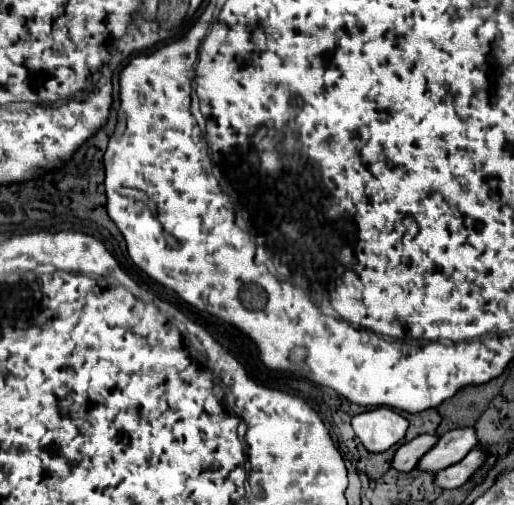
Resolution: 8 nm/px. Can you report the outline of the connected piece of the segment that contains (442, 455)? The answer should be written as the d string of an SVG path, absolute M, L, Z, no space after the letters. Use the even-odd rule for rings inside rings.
M463 428L463 430L451 430L439 438L439 442L425 454L421 456L417 468L427 470L427 472L437 472L443 470L455 462L461 462L463 456L477 444L475 430L473 428Z

